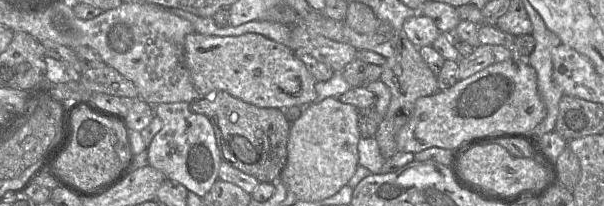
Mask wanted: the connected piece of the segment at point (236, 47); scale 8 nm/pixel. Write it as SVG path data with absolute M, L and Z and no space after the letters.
M193 32L185 37L184 52L191 81L203 97L224 91L257 107L279 109L307 106L316 98L316 81L293 50L260 34L213 36Z

